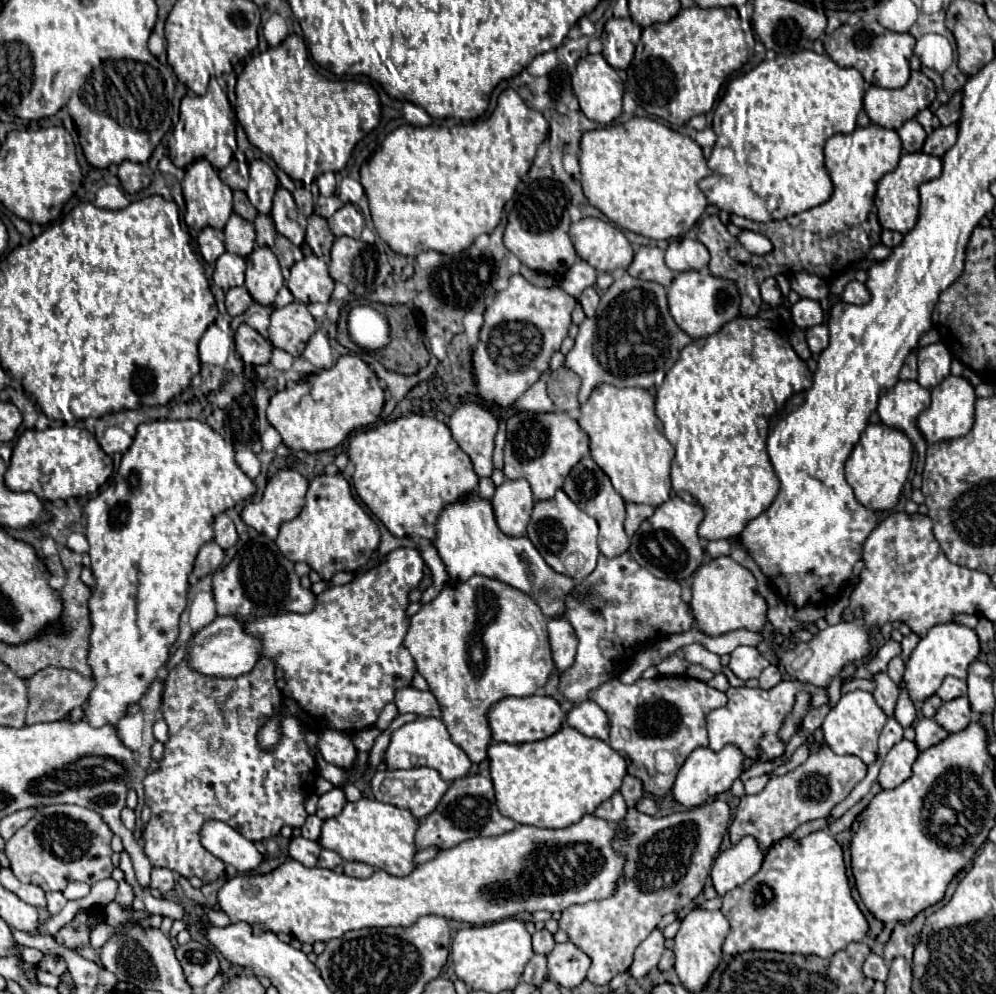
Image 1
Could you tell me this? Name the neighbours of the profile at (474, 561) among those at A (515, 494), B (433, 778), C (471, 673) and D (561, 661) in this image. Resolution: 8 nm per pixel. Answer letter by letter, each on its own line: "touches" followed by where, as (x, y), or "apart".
A: touches (498, 524)
B: apart
C: touches (508, 585)
D: touches (556, 617)

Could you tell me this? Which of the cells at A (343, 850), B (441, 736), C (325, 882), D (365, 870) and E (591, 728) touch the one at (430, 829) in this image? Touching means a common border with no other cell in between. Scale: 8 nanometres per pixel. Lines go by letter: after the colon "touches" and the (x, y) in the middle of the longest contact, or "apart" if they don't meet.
A: touches (414, 836)
B: touches (460, 777)
C: touches (479, 837)
D: apart
E: apart

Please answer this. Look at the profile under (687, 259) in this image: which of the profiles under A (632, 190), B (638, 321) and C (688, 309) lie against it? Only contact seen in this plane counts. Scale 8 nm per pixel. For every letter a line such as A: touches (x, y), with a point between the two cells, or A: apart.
A: touches (674, 238)
B: apart
C: touches (691, 270)

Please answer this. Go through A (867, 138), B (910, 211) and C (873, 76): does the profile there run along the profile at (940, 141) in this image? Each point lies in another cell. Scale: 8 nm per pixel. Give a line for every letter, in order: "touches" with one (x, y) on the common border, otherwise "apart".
A: apart
B: touches (931, 154)
C: apart

